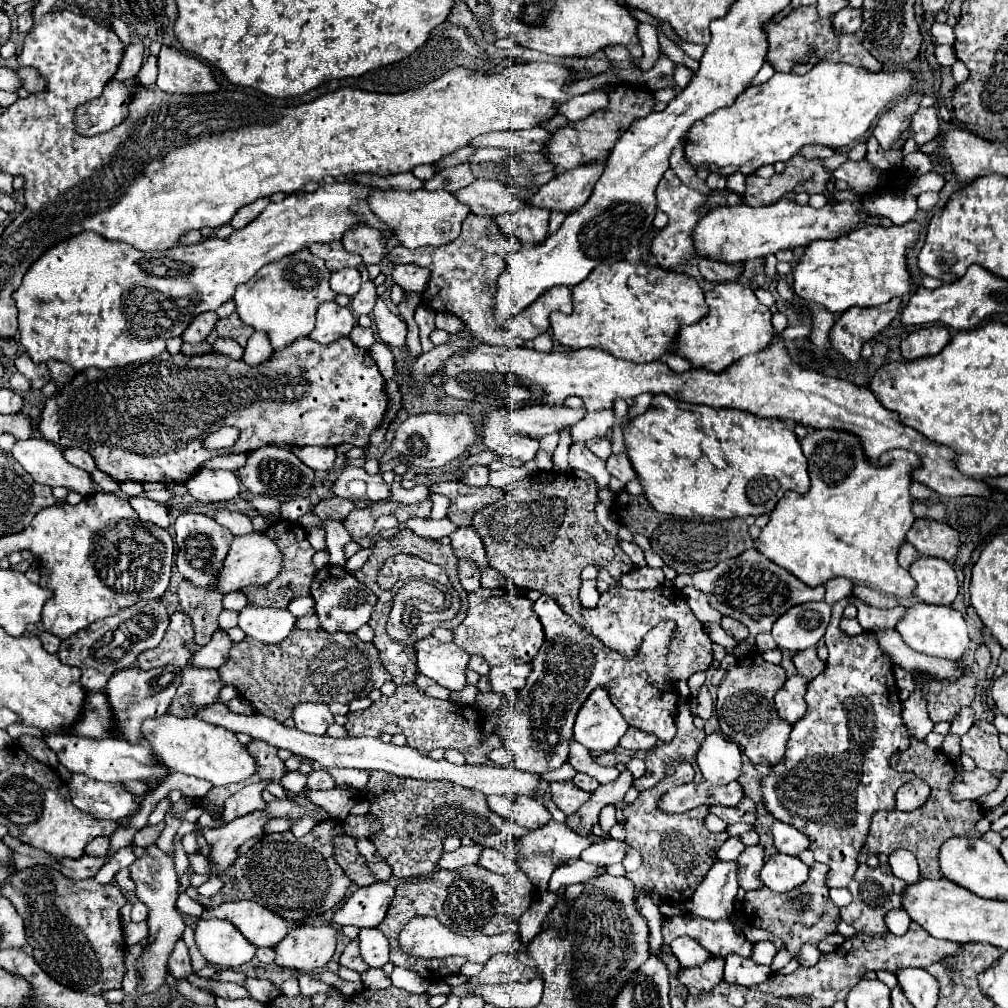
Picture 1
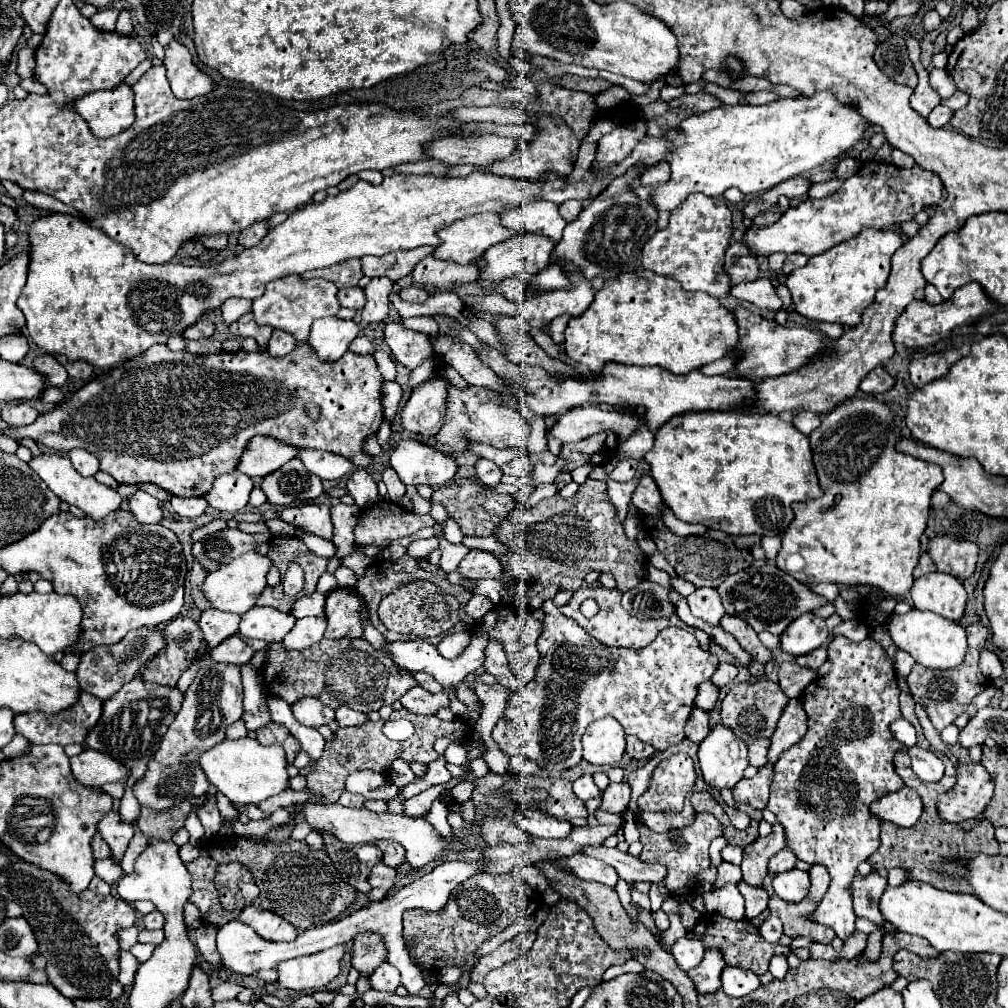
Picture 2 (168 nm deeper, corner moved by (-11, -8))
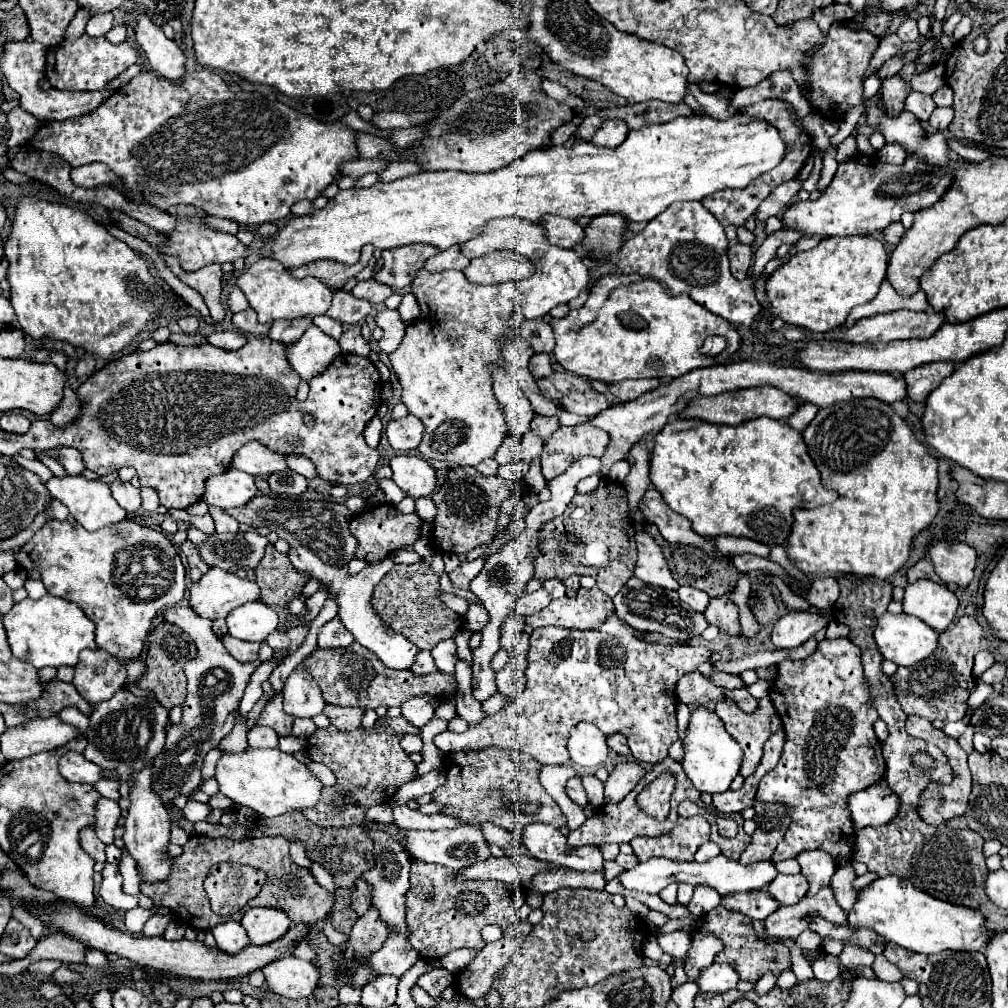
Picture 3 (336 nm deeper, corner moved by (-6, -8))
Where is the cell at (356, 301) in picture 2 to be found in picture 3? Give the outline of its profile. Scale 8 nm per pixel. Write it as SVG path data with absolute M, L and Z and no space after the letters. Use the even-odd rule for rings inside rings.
M340 289L334 293L334 299L332 299L332 305L330 309L326 311L328 317L332 319L338 319L340 323L348 323L348 325L354 325L358 323L360 319L368 317L372 311L372 305L364 299L358 299L354 297L352 293Z

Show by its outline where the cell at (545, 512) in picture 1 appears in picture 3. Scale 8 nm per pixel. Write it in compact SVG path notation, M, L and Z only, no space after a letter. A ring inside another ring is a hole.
M606 477L600 479L598 489L576 495L562 517L546 521L538 529L538 555L534 557L534 579L566 579L570 575L592 575L598 587L614 597L624 583L634 575L636 545L630 535L630 523L624 519L628 511L626 491L620 483Z

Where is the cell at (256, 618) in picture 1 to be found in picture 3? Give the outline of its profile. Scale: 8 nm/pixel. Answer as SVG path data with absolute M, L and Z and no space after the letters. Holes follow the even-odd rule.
M246 603L244 607L238 607L232 611L232 615L226 617L228 633L242 641L258 641L262 643L272 631L278 627L278 613L260 603Z

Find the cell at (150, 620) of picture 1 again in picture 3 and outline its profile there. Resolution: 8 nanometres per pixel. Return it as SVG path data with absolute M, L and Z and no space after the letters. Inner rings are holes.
M84 649L80 653L72 685L90 705L112 699L124 681L126 667L118 657L104 649Z

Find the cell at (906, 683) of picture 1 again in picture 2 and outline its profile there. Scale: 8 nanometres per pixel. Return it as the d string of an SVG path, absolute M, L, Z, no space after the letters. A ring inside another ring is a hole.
M921 705L915 707L915 715L917 715L917 719L919 719L919 723L921 723L921 729L923 729L923 735L925 735L925 739L931 743L931 747L933 747L933 749L939 749L943 755L947 755L949 759L953 759L953 763L955 763L955 767L957 767L957 785L955 785L951 791L947 791L947 793L937 801L937 811L939 811L941 819L945 819L947 823L959 823L959 821L977 817L977 815L985 809L985 805L989 803L989 799L993 797L993 781L991 781L991 777L987 775L985 767L981 767L981 763L973 763L971 757L969 757L969 751L967 751L965 747L961 747L959 743L957 743L957 745L947 745L947 743L943 743L943 741L939 739L939 731L931 725L929 715L927 715L927 711L925 711Z

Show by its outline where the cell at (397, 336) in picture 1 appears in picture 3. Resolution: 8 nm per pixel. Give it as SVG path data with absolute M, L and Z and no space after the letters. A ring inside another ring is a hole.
M424 269L412 281L412 293L420 303L420 317L414 325L406 327L406 335L396 351L388 355L392 369L402 385L402 401L408 407L408 413L422 419L426 431L418 451L426 459L440 459L450 461L454 465L476 465L486 457L492 457L504 437L510 433L504 407L496 401L492 391L492 377L486 369L488 363L502 365L500 359L500 343L498 337L506 333L516 333L520 339L528 341L534 351L538 353L552 353L554 349L554 333L552 325L544 319L526 319L522 325L514 325L510 319L510 311L514 309L514 301L520 299L520 291L516 289L514 281L496 283L496 285L478 285L470 283L464 273L460 271L442 271L442 273L428 273Z

